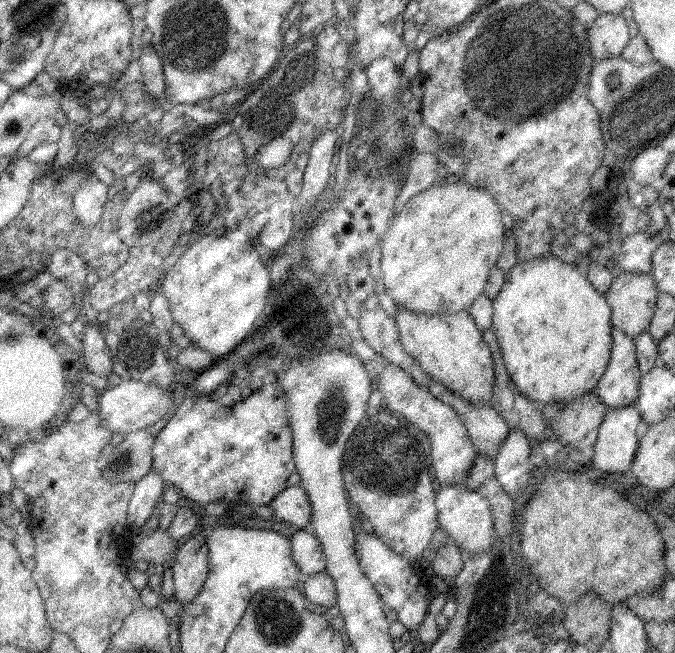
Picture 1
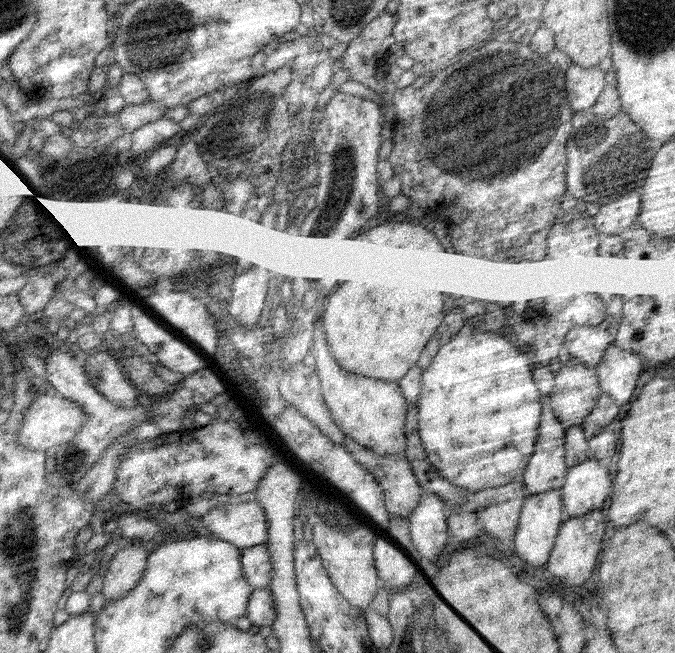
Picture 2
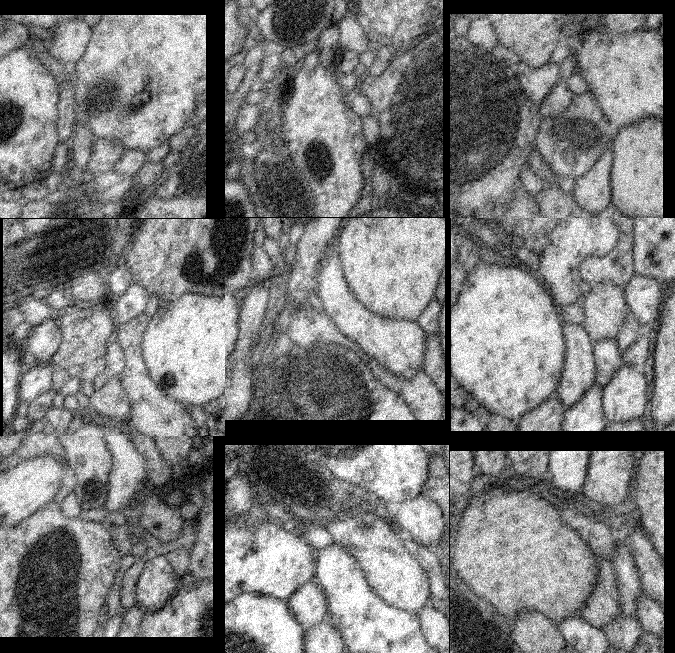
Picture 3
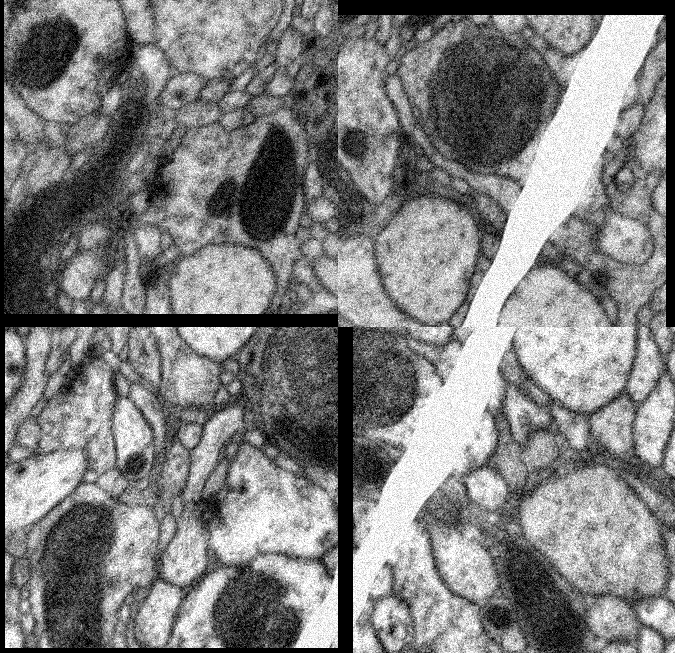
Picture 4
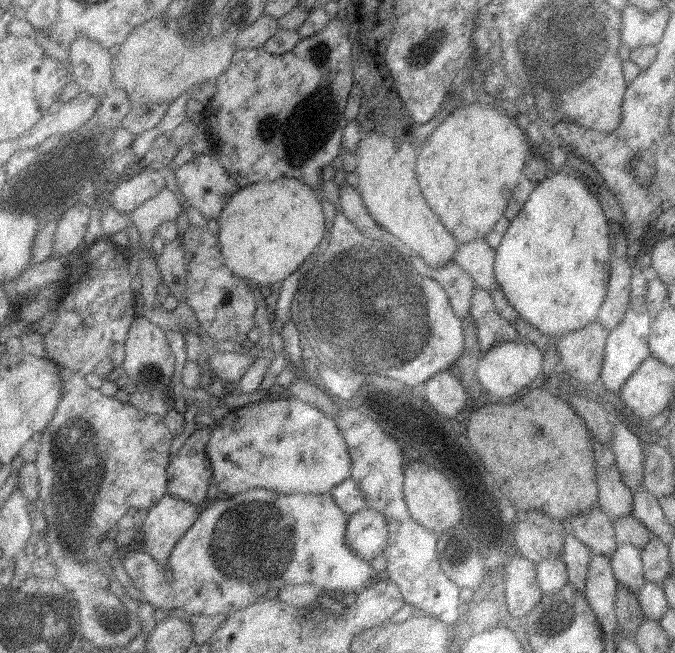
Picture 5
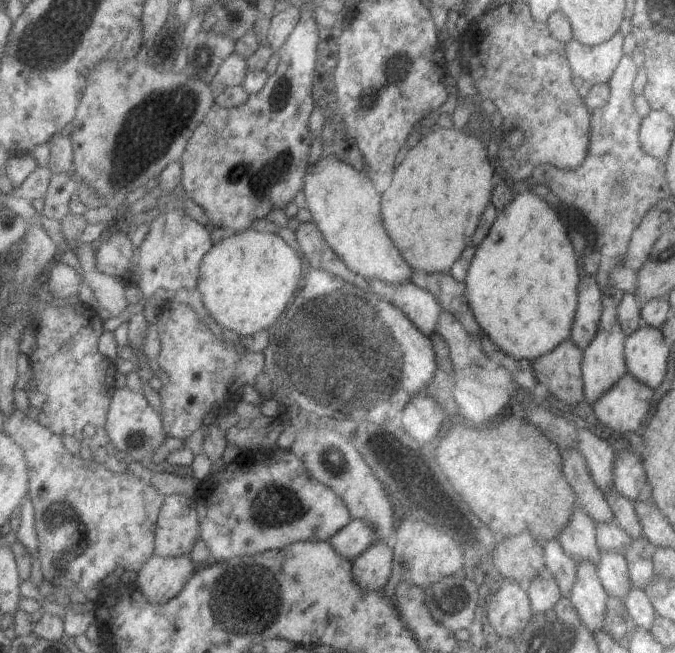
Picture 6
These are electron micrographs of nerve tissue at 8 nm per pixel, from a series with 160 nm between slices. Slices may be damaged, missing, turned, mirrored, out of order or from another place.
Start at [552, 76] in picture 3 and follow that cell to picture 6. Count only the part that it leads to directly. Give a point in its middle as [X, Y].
[595, 65]

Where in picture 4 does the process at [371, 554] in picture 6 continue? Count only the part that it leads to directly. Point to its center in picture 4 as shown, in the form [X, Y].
[392, 619]

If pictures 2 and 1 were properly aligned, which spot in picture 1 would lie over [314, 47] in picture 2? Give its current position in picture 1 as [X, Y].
[340, 9]

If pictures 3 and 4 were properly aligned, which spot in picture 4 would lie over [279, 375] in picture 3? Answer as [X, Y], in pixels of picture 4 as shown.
[304, 351]

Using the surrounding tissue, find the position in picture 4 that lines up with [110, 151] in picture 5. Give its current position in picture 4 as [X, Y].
[58, 232]

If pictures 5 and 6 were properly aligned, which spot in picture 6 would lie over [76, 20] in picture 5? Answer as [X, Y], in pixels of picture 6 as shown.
[33, 90]

